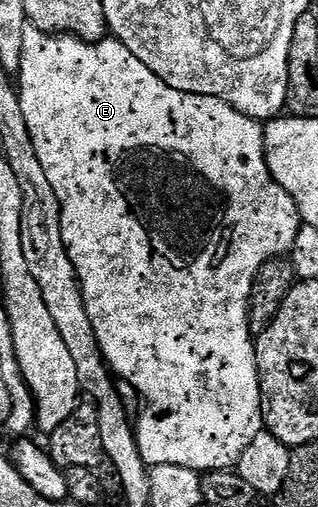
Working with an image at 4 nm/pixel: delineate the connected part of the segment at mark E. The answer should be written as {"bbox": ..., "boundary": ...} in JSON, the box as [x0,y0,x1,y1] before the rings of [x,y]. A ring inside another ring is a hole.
{"bbox":[18,35,302,473],"boundary":[[[73,35],[48,37],[45,40],[40,59],[29,54],[21,61],[18,92],[22,113],[26,113],[26,129],[30,129],[30,137],[34,141],[34,153],[38,153],[38,161],[42,161],[42,169],[46,169],[46,177],[60,202],[62,241],[80,279],[86,313],[90,317],[100,352],[109,368],[121,380],[124,378],[144,402],[144,412],[140,420],[137,418],[134,423],[138,449],[149,468],[182,465],[201,473],[235,468],[246,447],[260,431],[265,430],[264,414],[260,408],[260,370],[256,345],[248,324],[250,289],[258,269],[262,269],[266,261],[279,259],[291,252],[292,242],[298,237],[302,226],[296,204],[286,189],[272,180],[268,162],[264,159],[264,128],[257,120],[234,109],[226,101],[209,95],[186,93],[166,85],[115,37],[105,37],[96,43],[87,43]]]}

